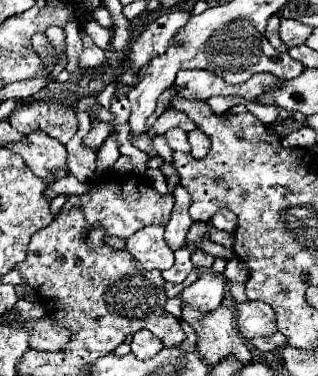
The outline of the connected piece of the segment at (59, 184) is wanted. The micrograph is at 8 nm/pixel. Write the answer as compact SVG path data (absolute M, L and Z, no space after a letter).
M72 174L52 183L44 192L46 198L51 202L57 195L82 194L88 190L88 185L80 183Z

